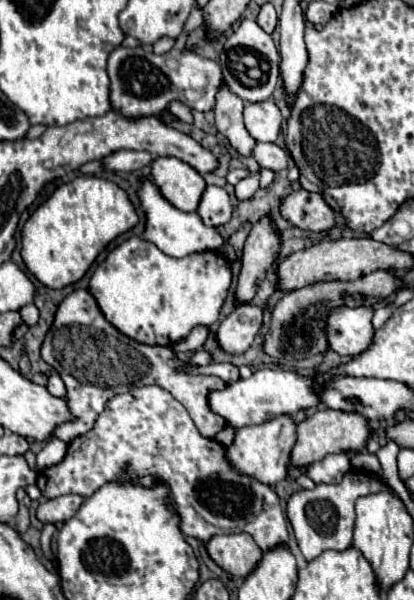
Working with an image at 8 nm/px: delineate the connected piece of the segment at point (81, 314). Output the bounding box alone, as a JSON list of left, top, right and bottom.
[41,290,227,444]

